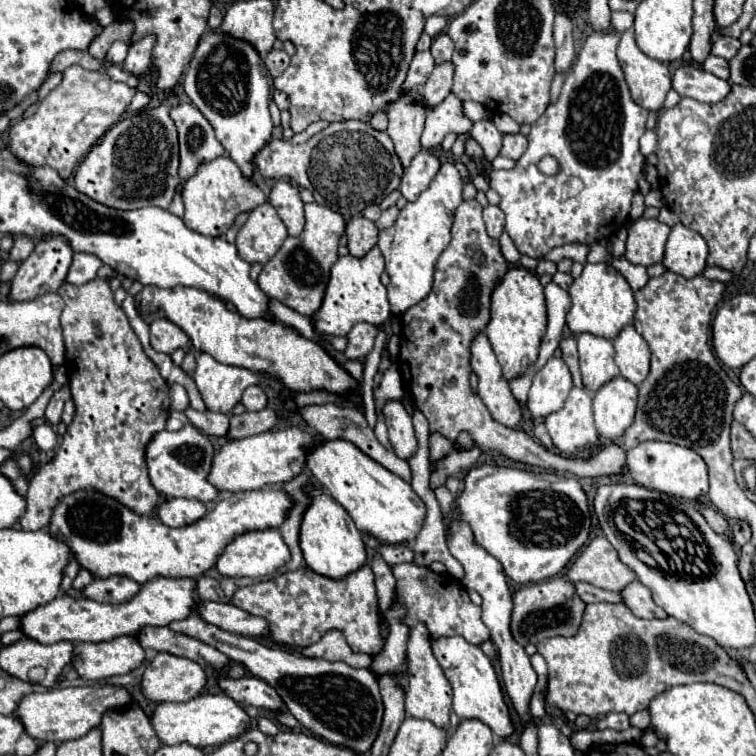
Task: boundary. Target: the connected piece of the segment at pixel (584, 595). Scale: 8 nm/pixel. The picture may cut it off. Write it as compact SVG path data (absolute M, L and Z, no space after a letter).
M573 582L573 586L577 590L577 596L587 604L589 602L621 602L619 592L609 592L609 590L597 588L597 586L587 584L587 582Z

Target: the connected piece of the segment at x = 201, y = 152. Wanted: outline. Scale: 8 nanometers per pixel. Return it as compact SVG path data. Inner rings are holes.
M179 104L171 108L171 118L179 132L179 178L187 180L195 174L201 162L209 162L225 154L225 148L215 138L209 120L193 106Z

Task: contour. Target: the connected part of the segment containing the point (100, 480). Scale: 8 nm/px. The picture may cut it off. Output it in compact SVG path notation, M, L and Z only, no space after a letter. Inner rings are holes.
M95 278L83 286L65 282L57 294L65 300L61 326L75 418L67 426L55 458L33 476L27 492L27 510L19 524L23 530L47 528L57 498L81 488L101 490L137 510L137 514L149 514L161 496L149 482L143 454L149 438L165 428L171 408L169 386L145 356L125 312L113 300L107 280Z

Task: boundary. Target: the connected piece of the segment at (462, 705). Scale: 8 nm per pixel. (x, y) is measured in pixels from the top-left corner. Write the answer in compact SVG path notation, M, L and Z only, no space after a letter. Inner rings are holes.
M441 636L431 642L433 656L443 668L447 680L453 686L453 710L459 718L477 718L485 722L497 736L509 736L513 732L509 708L505 706L501 686L497 680L497 674L489 662L489 658L483 654L483 650L475 644L469 644L461 636Z

